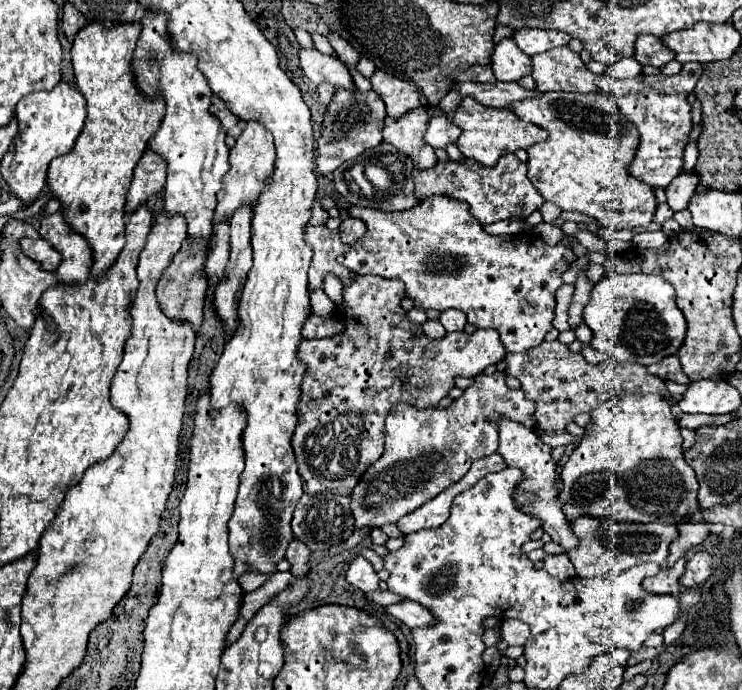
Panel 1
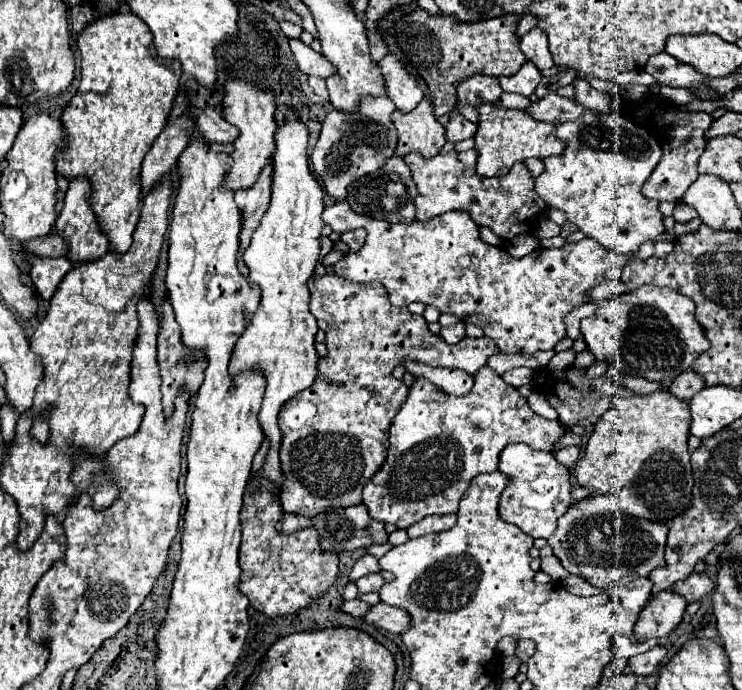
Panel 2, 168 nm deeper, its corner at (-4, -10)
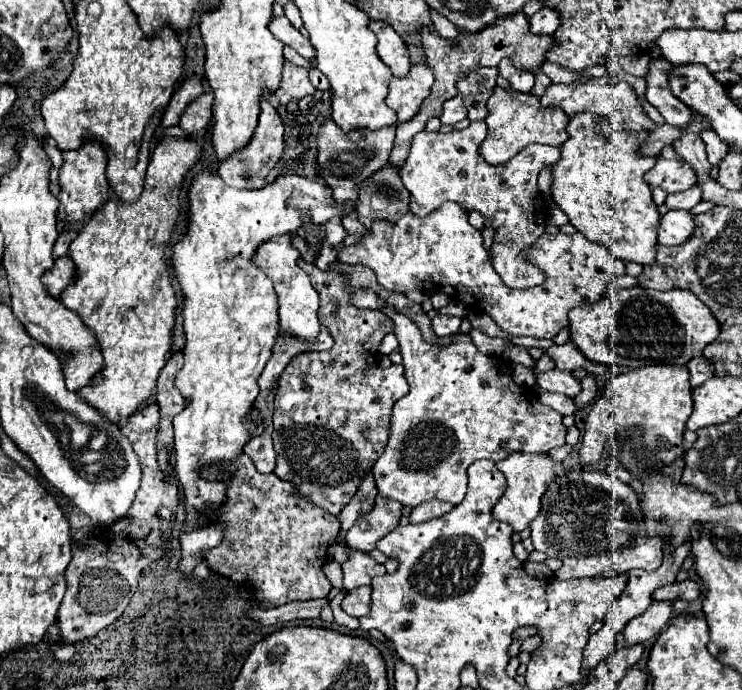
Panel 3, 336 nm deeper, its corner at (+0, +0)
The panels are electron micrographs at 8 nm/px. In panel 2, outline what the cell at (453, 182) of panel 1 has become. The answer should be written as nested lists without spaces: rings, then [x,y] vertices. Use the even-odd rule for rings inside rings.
[[[475,150],[469,152],[455,152],[437,154],[431,160],[421,158],[421,154],[405,156],[405,162],[411,168],[413,180],[417,184],[417,220],[425,222],[449,210],[465,210],[471,214],[477,226],[491,228],[499,238],[511,240],[517,234],[535,232],[533,226],[537,224],[545,202],[537,198],[533,190],[533,176],[531,172],[519,162],[511,168],[507,176],[501,178],[481,178],[475,172]]]

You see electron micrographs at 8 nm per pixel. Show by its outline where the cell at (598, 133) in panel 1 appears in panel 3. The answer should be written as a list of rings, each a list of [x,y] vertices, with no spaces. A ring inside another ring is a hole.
[[[589,112],[573,116],[567,132],[569,140],[561,146],[561,160],[553,166],[553,200],[587,240],[607,246],[615,258],[623,262],[637,262],[641,266],[653,264],[657,254],[655,246],[661,214],[651,198],[651,188],[643,180],[643,176],[655,166],[655,158],[641,156],[637,152],[639,144],[645,142],[647,136],[643,132],[627,130],[625,126],[609,126],[607,120],[597,120],[597,116]]]

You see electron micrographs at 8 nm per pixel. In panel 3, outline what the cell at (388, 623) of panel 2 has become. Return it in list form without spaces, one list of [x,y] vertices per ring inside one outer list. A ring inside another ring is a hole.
[[[361,586],[361,588],[355,588],[353,592],[347,592],[341,602],[343,612],[357,618],[365,616],[365,612],[369,612],[369,594],[371,594],[371,586]]]

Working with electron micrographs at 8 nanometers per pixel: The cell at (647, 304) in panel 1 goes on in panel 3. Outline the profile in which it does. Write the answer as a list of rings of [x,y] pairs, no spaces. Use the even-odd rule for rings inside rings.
[[[627,288],[617,294],[607,294],[595,304],[583,304],[569,312],[569,340],[579,348],[579,352],[599,364],[625,366],[625,368],[643,368],[651,364],[669,364],[669,366],[685,366],[697,354],[703,354],[703,348],[711,344],[721,332],[719,322],[711,314],[711,310],[691,292],[687,290],[649,290],[649,288]]]

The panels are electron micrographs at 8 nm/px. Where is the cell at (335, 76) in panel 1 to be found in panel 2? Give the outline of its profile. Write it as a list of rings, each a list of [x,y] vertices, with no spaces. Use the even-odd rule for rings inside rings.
[[[289,40],[289,44],[291,44],[291,52],[295,56],[295,62],[303,74],[319,76],[323,80],[327,80],[329,76],[335,76],[333,64],[325,56],[315,52],[311,46],[305,46],[301,40]]]

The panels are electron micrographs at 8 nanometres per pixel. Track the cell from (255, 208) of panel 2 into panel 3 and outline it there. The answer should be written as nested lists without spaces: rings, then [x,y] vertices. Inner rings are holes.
[[[261,98],[259,102],[259,124],[249,140],[247,146],[243,146],[241,150],[237,150],[233,156],[225,158],[221,164],[219,164],[219,176],[223,178],[225,184],[233,186],[233,188],[263,188],[267,182],[267,174],[269,170],[279,162],[281,158],[281,152],[283,152],[283,132],[285,132],[285,126],[283,126],[283,120],[279,116],[279,112],[269,104],[267,98]]]

